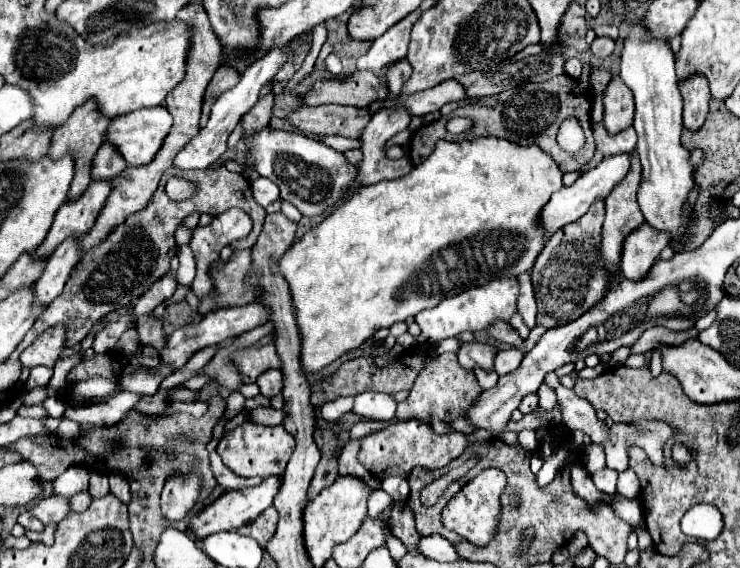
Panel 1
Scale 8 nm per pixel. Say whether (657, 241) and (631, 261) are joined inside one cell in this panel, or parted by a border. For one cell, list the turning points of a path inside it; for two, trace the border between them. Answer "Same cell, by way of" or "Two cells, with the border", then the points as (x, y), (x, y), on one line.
Same cell, by way of (647, 256)

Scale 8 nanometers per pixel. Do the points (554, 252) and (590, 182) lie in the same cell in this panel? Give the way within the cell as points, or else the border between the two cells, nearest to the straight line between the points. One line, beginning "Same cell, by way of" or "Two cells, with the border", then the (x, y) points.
Two cells, with the border (547, 237), (550, 237), (556, 230), (581, 218), (594, 202), (598, 200), (605, 201)

